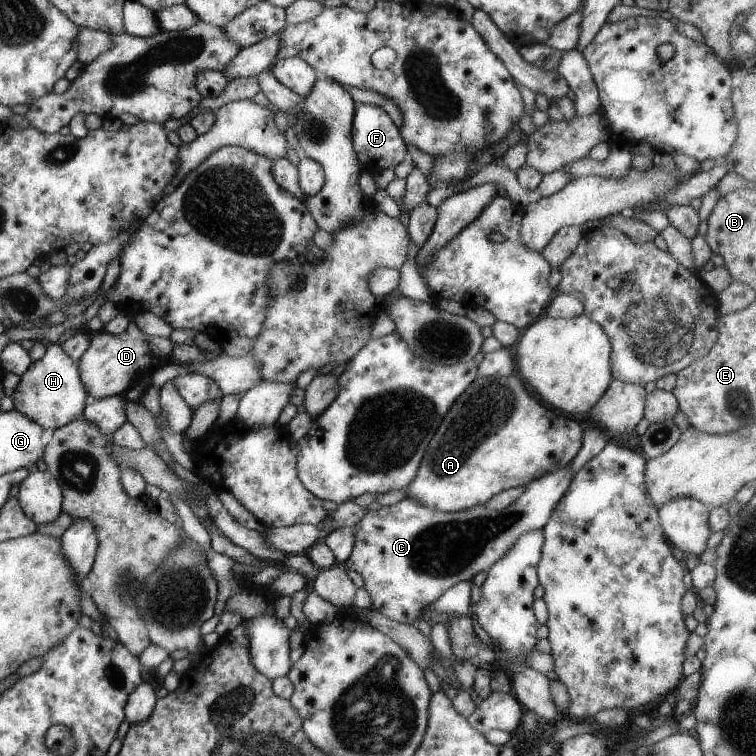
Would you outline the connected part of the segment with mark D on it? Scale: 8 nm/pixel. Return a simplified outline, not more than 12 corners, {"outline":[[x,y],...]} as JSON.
{"outline":[[135,324],[99,330],[78,358],[86,404],[152,371]]}

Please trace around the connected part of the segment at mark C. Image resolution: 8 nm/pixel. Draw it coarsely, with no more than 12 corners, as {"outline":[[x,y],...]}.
{"outline":[[559,467],[503,510],[403,497],[367,511],[341,564],[398,623],[540,531]]}

